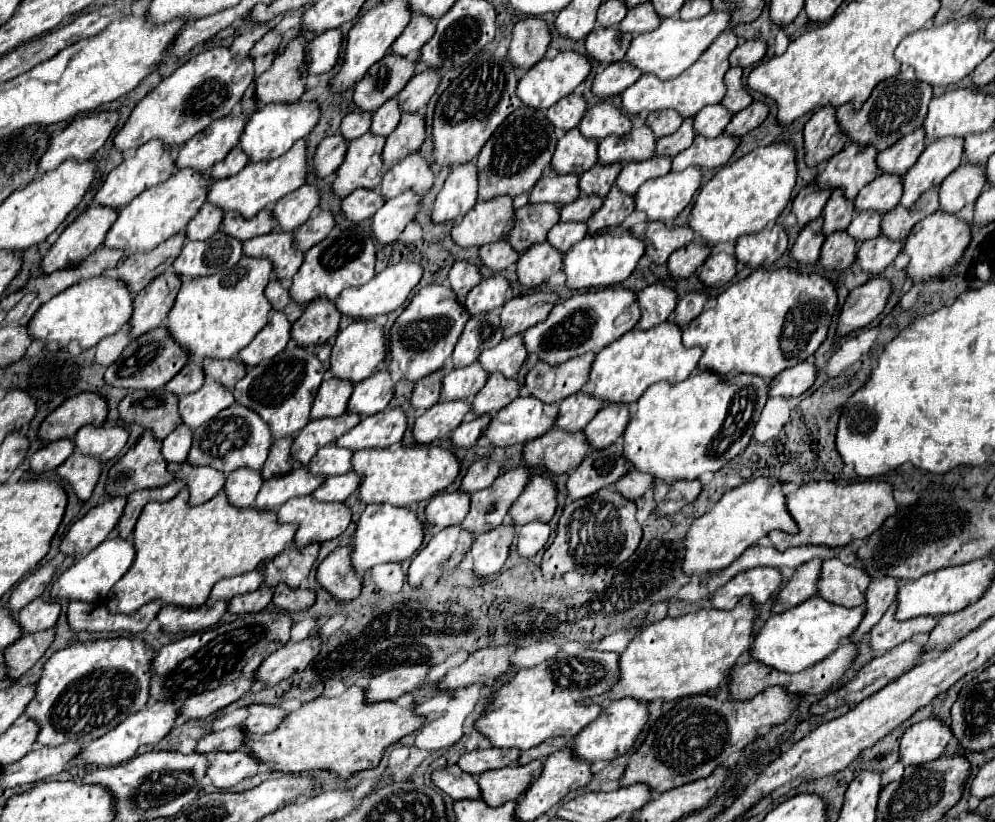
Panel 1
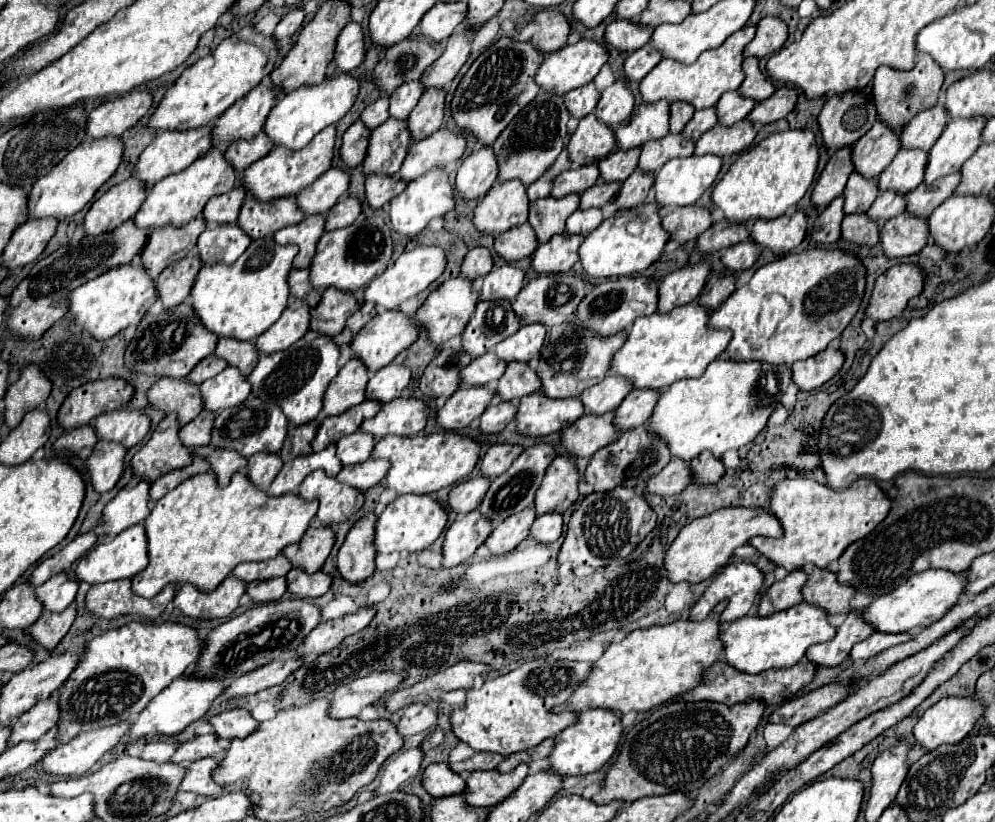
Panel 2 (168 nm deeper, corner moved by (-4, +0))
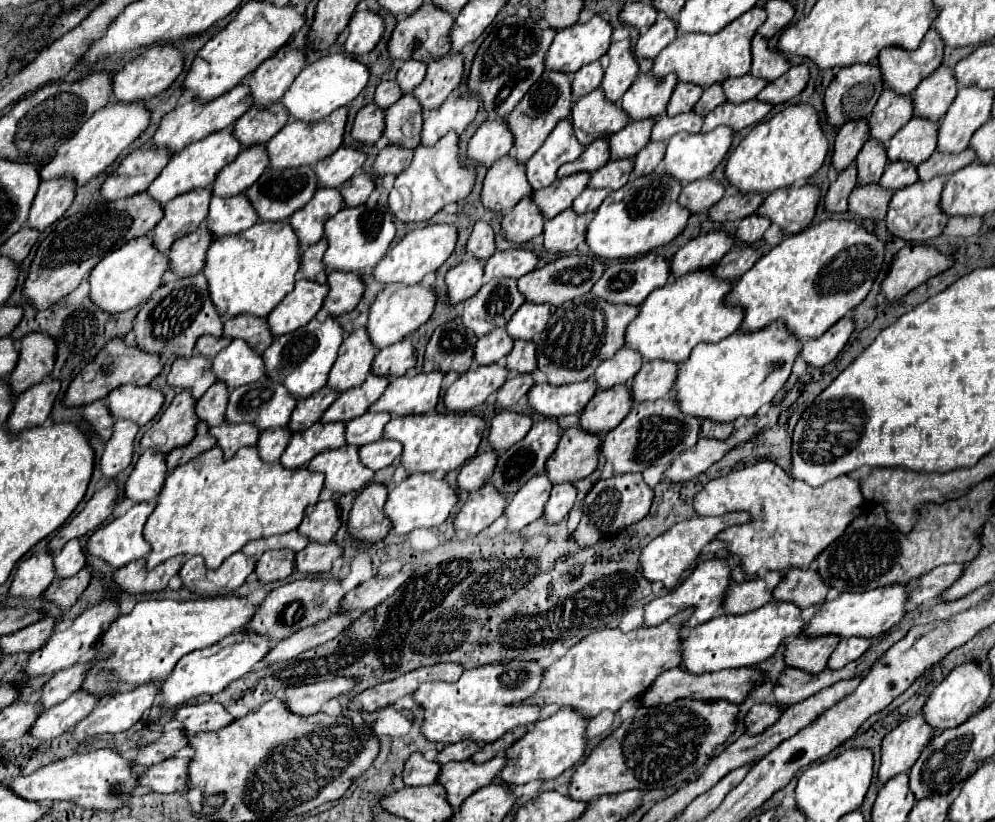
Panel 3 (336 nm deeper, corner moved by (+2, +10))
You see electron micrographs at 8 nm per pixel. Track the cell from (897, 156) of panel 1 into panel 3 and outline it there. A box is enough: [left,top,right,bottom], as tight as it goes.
[912,65,958,121]

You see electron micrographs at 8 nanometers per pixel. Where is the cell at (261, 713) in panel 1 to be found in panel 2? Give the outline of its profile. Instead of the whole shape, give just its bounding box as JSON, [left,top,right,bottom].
[208,709,258,739]

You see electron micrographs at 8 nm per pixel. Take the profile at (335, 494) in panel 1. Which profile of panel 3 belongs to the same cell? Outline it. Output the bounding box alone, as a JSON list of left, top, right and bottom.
[358,439,402,471]

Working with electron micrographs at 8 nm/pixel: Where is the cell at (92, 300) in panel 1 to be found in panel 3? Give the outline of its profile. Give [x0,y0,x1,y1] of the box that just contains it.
[90,237,166,315]

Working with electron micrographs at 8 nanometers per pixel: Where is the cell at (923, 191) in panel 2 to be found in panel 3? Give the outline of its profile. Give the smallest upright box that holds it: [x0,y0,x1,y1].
[918,149,976,181]

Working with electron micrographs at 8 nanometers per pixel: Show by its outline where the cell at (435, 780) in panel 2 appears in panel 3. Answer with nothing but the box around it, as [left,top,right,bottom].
[404,753,440,785]

